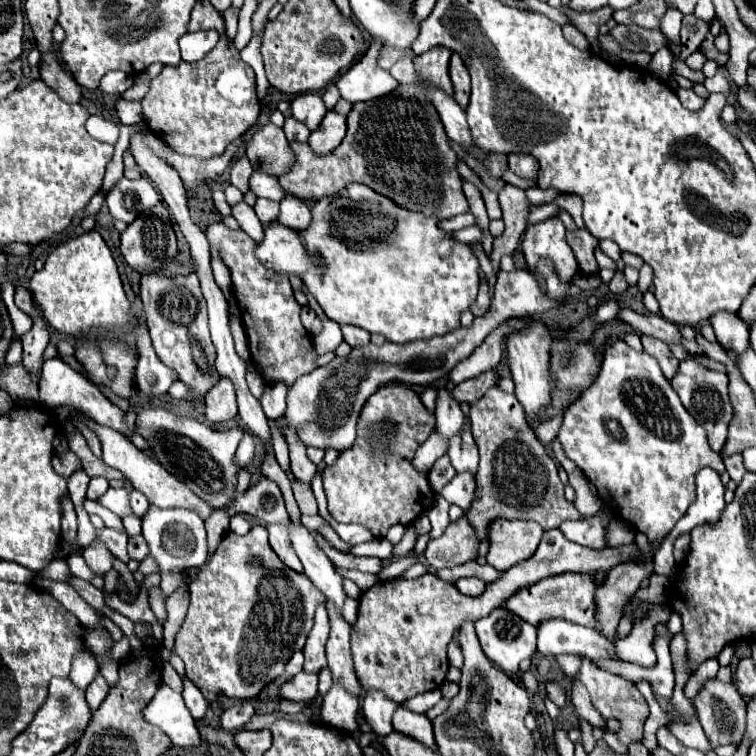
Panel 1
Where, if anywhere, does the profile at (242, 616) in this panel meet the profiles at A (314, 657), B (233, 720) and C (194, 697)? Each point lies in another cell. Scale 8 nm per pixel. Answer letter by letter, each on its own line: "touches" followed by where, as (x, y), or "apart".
A: touches (312, 625)
B: touches (244, 699)
C: touches (198, 689)

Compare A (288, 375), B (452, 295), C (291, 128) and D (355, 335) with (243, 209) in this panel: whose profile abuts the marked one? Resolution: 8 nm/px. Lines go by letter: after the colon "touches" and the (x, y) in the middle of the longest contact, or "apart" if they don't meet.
A: touches (248, 235)
B: touches (262, 234)
C: apart
D: apart

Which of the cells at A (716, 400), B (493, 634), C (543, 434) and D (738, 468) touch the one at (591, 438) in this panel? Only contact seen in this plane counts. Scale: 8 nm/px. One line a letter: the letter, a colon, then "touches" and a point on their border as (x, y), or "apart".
A: touches (693, 418)
B: apart
C: touches (562, 421)
D: touches (724, 465)

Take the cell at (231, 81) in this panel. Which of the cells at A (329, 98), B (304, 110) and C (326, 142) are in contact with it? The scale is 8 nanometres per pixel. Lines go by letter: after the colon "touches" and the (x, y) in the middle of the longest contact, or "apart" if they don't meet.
A: apart
B: apart
C: apart

